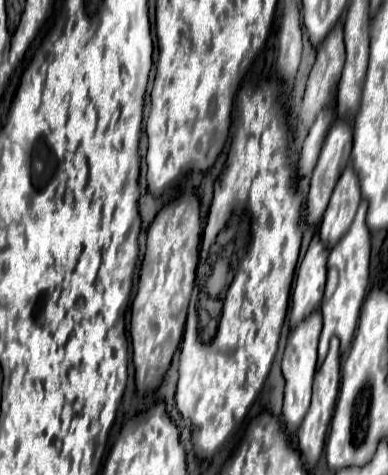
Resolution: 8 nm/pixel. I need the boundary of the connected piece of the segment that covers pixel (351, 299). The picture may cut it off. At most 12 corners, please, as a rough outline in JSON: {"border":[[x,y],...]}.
{"border":[[362,200],[330,250],[318,364],[332,336],[350,346],[368,288],[370,232]]}

